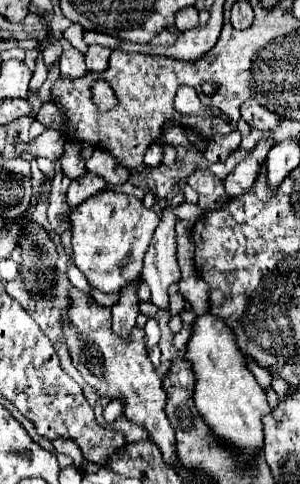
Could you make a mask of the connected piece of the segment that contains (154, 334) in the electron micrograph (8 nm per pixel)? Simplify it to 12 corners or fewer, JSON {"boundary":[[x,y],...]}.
{"boundary":[[150,318],[144,326],[146,348],[154,348],[160,340],[158,322]]}

